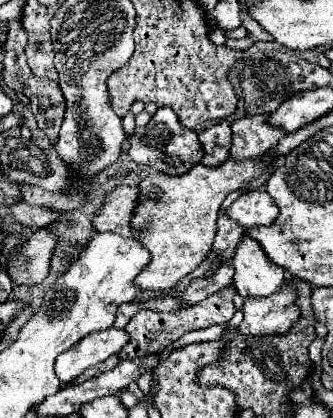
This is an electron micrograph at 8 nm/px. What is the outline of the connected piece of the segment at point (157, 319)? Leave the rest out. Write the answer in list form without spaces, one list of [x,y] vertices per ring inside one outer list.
[[[233,287],[223,289],[221,293],[215,293],[207,299],[203,299],[201,303],[181,309],[175,312],[157,312],[149,309],[140,310],[125,327],[125,331],[131,335],[131,341],[121,349],[119,359],[135,359],[141,355],[151,355],[151,353],[159,353],[161,349],[169,347],[171,343],[175,343],[179,337],[183,337],[189,331],[197,331],[197,329],[205,329],[217,323],[225,323],[233,317],[235,307],[233,307]]]

